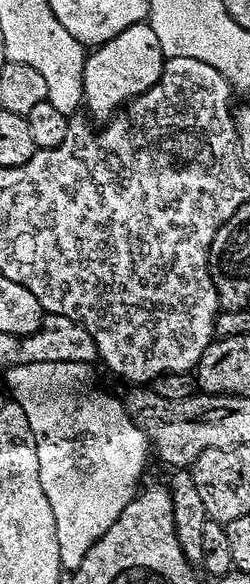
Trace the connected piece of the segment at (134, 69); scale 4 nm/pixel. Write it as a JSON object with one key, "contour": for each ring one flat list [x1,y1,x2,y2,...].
{"contour":[[144,20,126,28,109,42,95,47,87,55,84,68,82,102,84,106,88,105,87,113,93,119,111,119,121,107,144,94,159,80,165,61,158,36,154,36,151,25]]}

